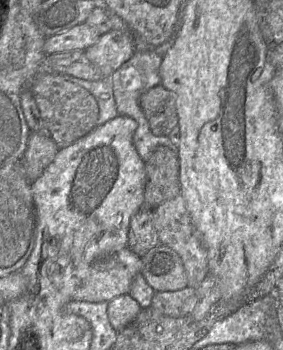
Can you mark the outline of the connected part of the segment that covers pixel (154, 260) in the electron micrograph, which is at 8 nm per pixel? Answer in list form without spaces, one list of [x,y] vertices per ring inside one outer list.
[[[160,243],[141,260],[142,274],[155,292],[177,291],[189,286],[183,262],[170,247]]]

